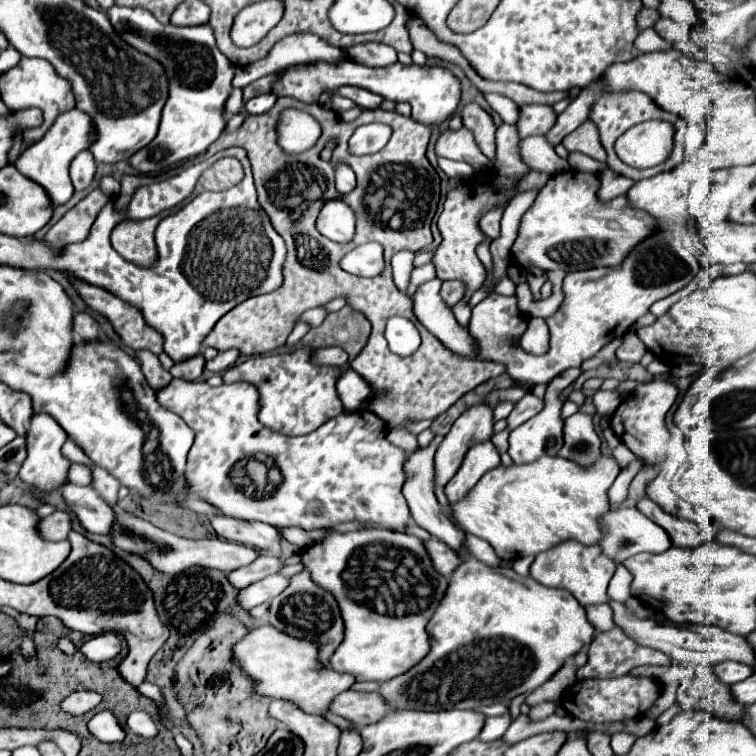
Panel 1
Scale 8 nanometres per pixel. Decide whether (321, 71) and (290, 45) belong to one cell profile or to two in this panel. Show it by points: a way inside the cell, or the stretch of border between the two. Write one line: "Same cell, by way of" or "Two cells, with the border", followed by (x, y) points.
Two cells, with the border (278, 73), (289, 66), (294, 66), (296, 63), (305, 63), (318, 58), (326, 59), (326, 61), (348, 58)

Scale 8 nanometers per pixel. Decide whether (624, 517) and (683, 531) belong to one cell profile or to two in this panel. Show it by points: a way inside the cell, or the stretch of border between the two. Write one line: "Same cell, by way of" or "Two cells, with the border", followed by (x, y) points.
Two cells, with the border (636, 507), (647, 518), (650, 518), (669, 534), (672, 547)

